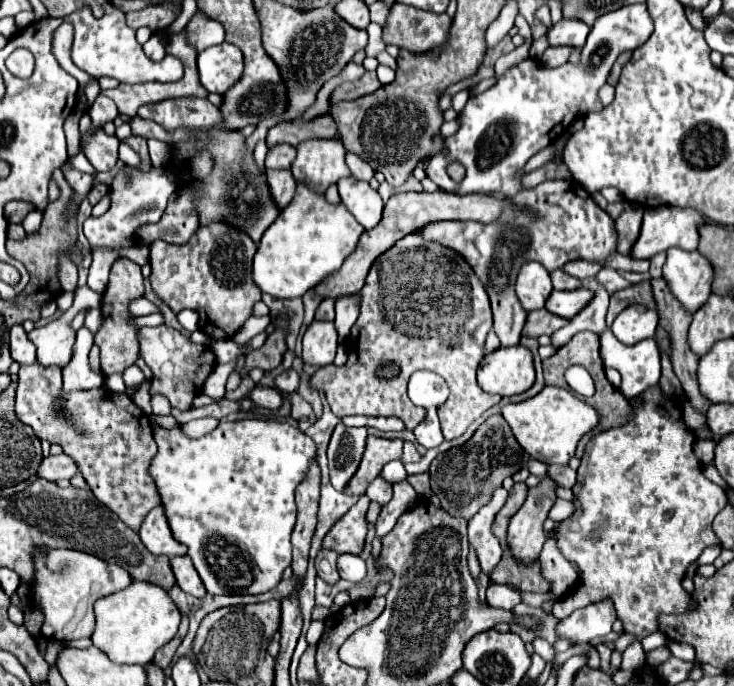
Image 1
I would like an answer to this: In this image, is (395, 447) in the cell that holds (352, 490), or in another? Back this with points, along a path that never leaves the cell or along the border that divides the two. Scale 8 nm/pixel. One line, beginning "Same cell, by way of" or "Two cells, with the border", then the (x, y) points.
Same cell, by way of (372, 470)

